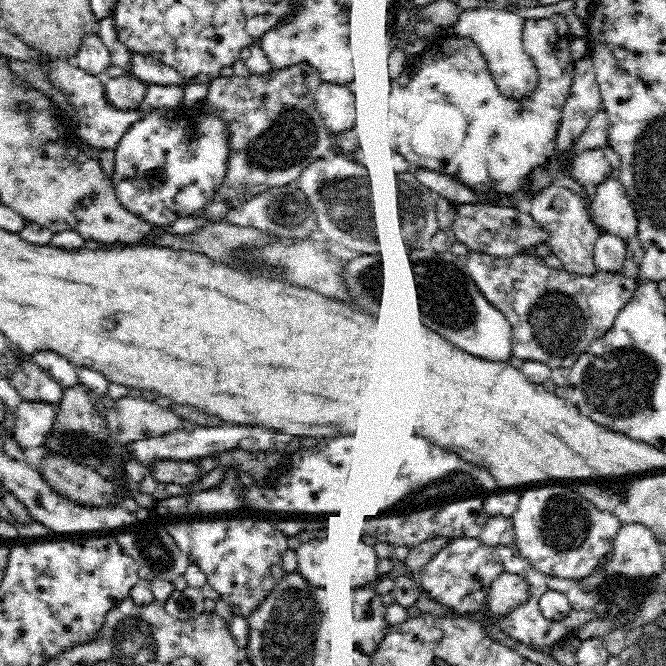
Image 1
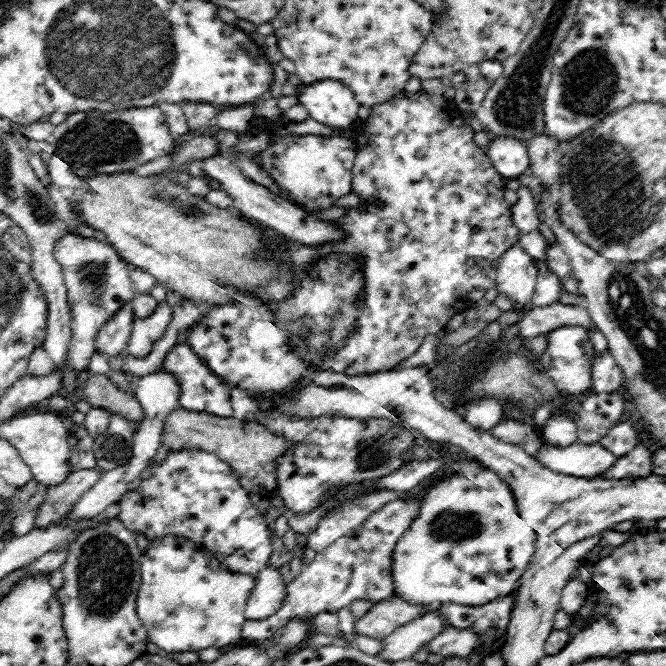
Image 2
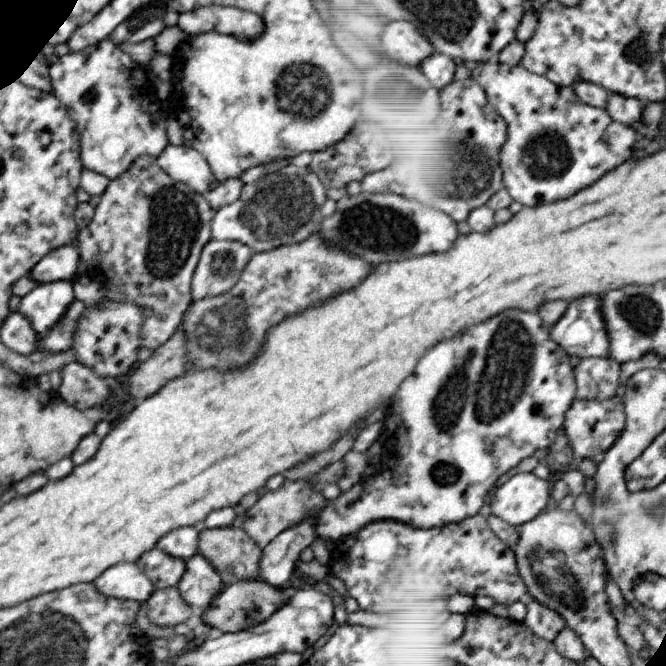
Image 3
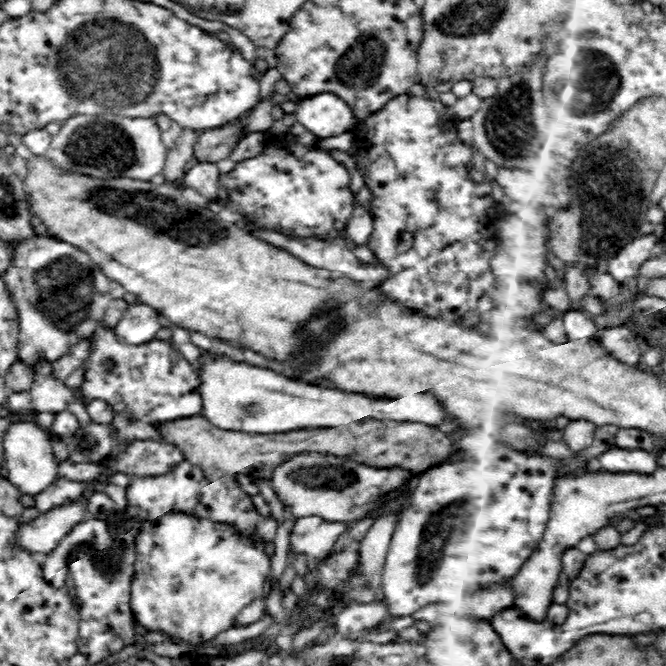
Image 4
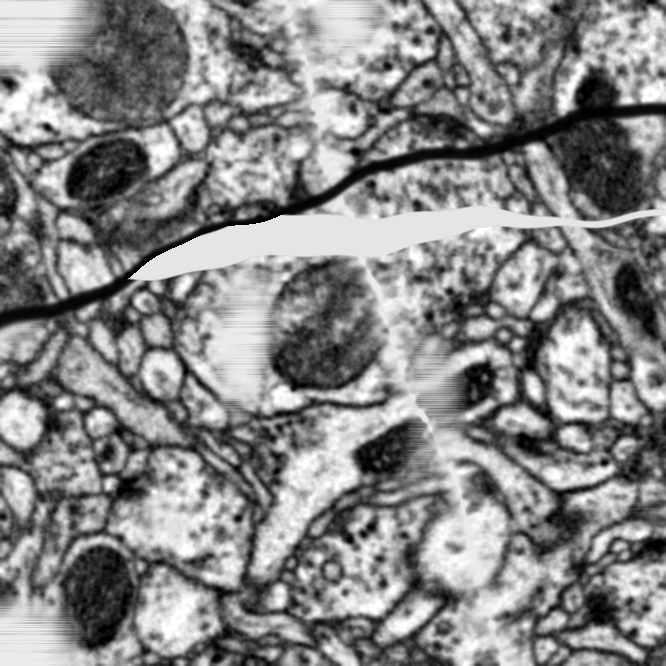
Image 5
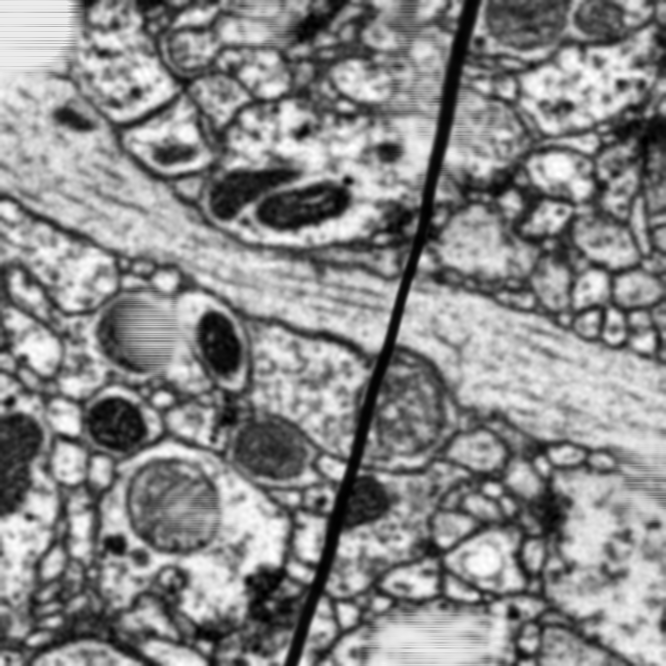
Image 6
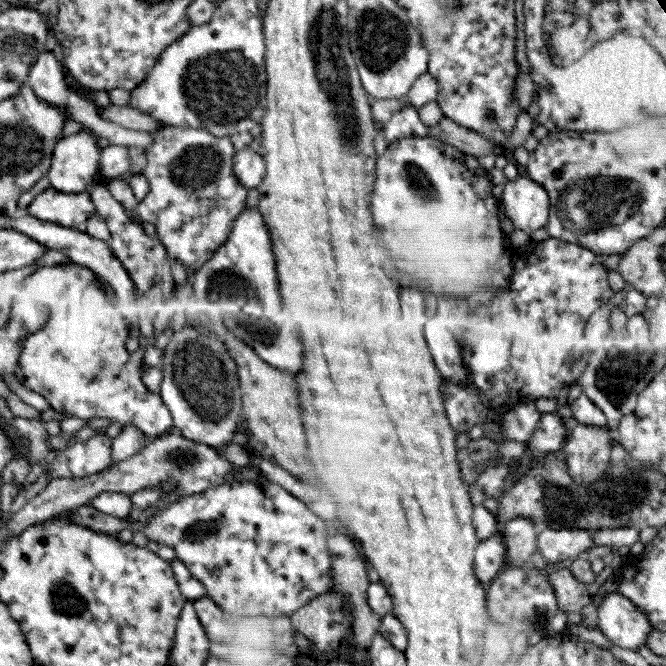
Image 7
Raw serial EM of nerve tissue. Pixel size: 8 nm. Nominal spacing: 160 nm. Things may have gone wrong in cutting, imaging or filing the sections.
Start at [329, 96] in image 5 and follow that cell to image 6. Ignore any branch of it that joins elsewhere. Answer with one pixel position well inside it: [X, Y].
[361, 81]

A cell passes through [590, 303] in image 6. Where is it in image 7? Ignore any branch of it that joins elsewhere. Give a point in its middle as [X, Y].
[558, 546]

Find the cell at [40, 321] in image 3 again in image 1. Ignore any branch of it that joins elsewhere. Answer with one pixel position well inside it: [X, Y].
[158, 96]

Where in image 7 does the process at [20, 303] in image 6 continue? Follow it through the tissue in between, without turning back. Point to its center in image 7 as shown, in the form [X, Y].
[194, 195]

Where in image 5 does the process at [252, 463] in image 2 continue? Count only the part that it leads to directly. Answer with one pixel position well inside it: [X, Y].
[82, 370]

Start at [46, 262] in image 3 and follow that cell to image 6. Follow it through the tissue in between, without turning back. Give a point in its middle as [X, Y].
[418, 582]

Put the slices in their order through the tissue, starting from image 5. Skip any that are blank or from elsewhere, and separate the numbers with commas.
5, 2, 4, 7, 1, 3, 6

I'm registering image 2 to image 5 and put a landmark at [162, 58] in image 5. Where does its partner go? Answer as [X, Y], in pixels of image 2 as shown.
[151, 50]

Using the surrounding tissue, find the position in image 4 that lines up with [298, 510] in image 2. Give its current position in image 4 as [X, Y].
[300, 505]

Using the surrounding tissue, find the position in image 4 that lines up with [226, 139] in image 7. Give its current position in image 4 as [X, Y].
[103, 319]

